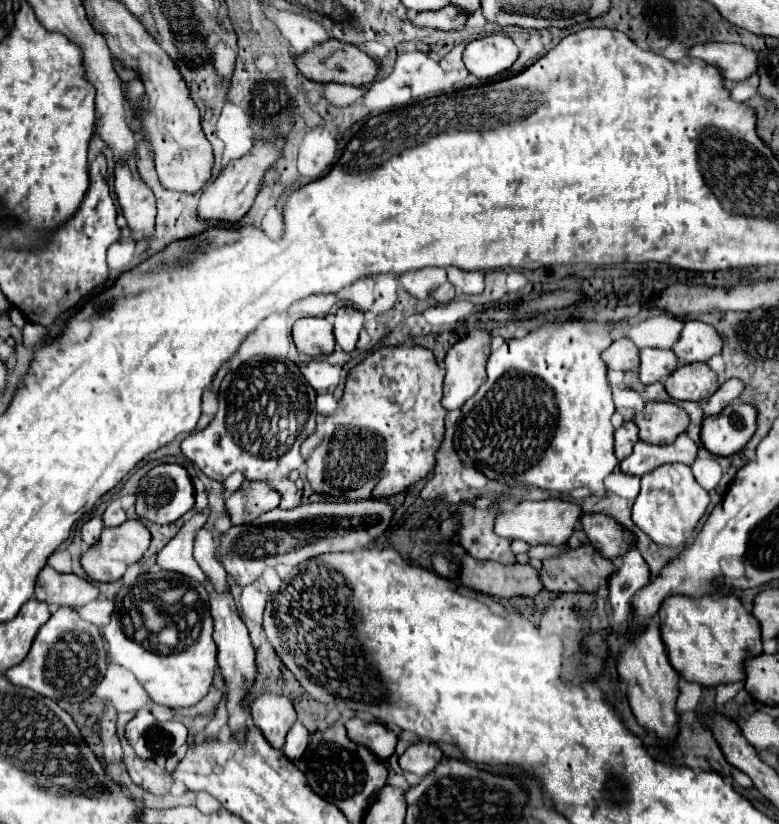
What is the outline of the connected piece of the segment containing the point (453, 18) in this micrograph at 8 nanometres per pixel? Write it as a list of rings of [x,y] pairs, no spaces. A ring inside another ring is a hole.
[[[453,4],[443,6],[439,10],[431,12],[415,12],[409,16],[413,26],[427,26],[427,28],[437,28],[437,30],[457,30],[465,26],[467,14],[455,8]]]

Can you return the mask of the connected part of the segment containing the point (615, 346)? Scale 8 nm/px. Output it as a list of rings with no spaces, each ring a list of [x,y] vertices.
[[[629,338],[615,340],[605,352],[603,360],[611,370],[637,370],[639,368],[639,348]]]

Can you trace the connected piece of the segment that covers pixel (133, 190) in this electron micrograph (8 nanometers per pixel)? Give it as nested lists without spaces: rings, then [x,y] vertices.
[[[121,162],[115,170],[115,192],[133,238],[151,240],[155,236],[155,196],[143,182],[137,182],[131,168]]]

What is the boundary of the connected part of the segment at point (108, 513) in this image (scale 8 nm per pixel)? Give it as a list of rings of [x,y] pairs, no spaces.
[[[113,500],[109,506],[107,506],[107,510],[103,512],[103,524],[105,526],[119,526],[119,524],[123,524],[125,522],[125,510],[121,508],[121,502],[119,500]]]

